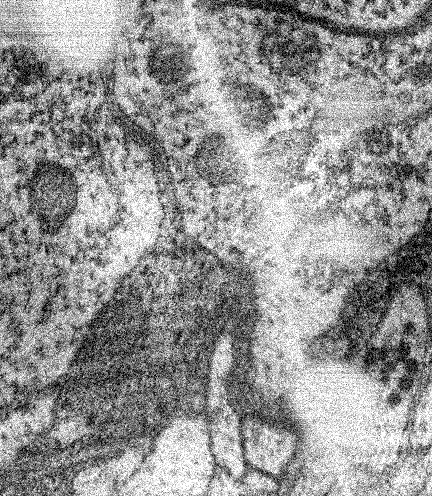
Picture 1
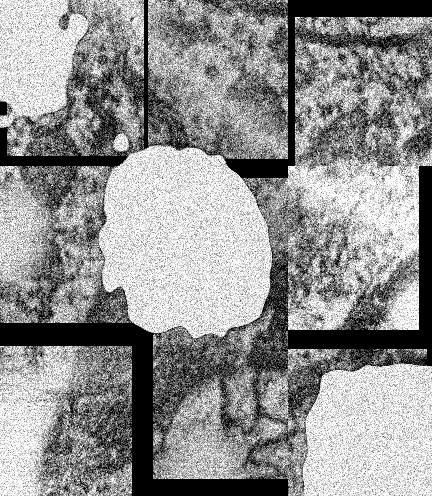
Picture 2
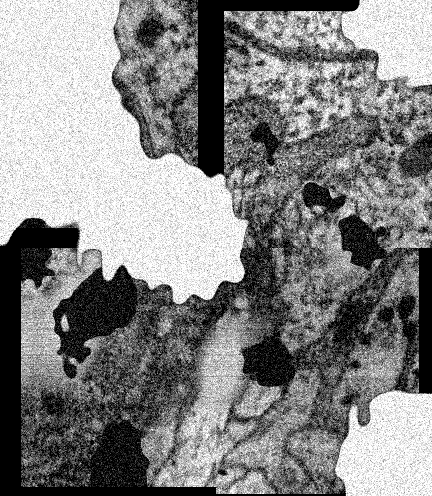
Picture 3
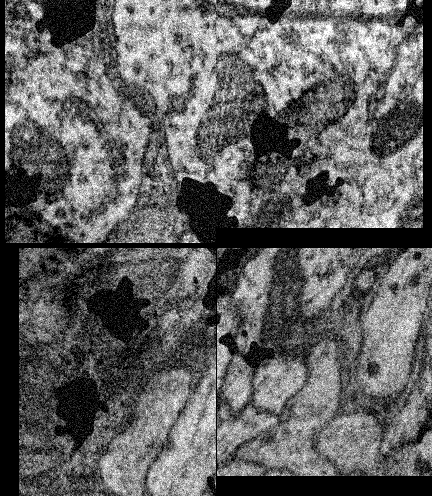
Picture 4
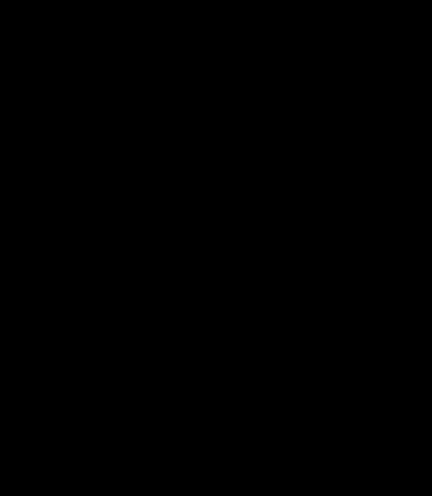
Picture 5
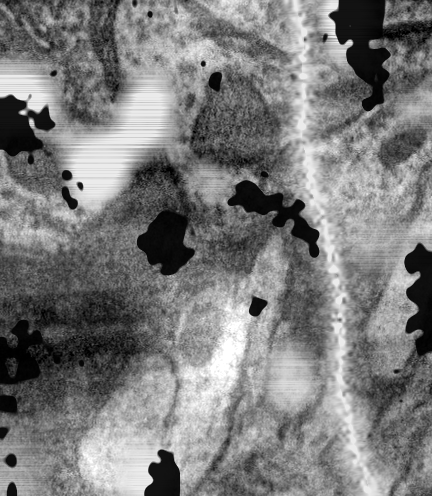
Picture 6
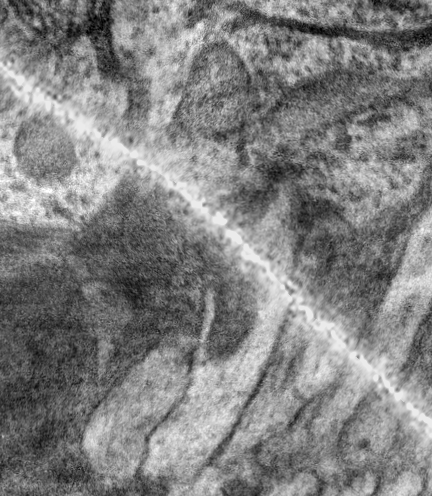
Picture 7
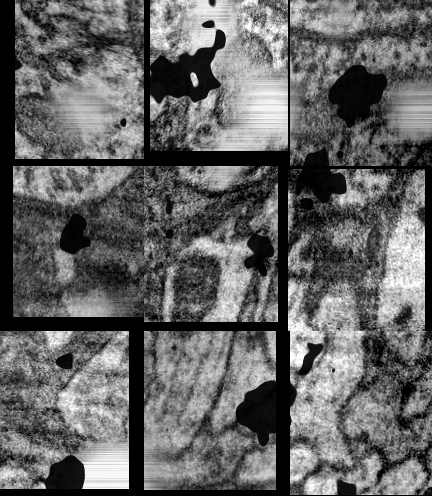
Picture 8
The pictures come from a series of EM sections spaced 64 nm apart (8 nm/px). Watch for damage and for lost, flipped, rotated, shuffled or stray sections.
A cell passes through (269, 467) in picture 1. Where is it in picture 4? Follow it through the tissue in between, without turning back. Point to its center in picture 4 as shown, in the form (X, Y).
(279, 377)

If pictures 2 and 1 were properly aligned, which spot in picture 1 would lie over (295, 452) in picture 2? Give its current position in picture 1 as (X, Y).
(304, 473)

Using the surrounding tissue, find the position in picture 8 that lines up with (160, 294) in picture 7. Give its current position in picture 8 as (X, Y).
(143, 288)

